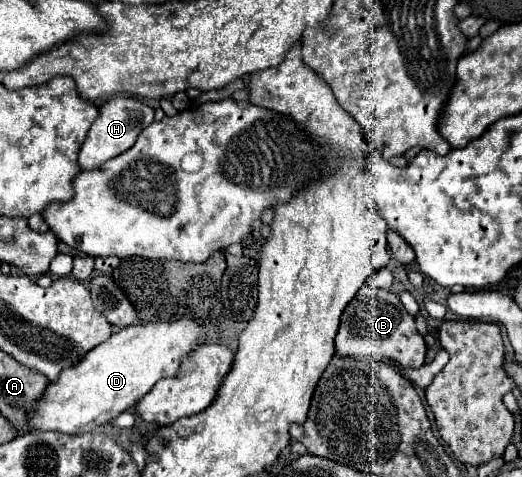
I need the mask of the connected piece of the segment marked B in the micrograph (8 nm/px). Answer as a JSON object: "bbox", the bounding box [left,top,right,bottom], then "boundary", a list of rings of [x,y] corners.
{"bbox":[335,283,427,367],"boundary":[[[365,283],[357,295],[349,301],[341,315],[341,325],[335,337],[337,355],[343,357],[371,357],[371,359],[393,359],[403,367],[421,367],[427,357],[427,343],[417,331],[415,317],[405,311],[399,295],[389,289],[373,287]]]}

